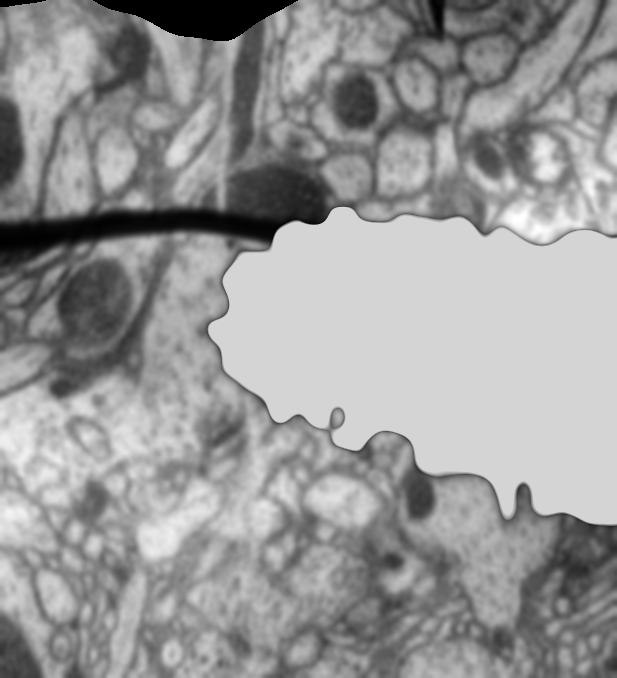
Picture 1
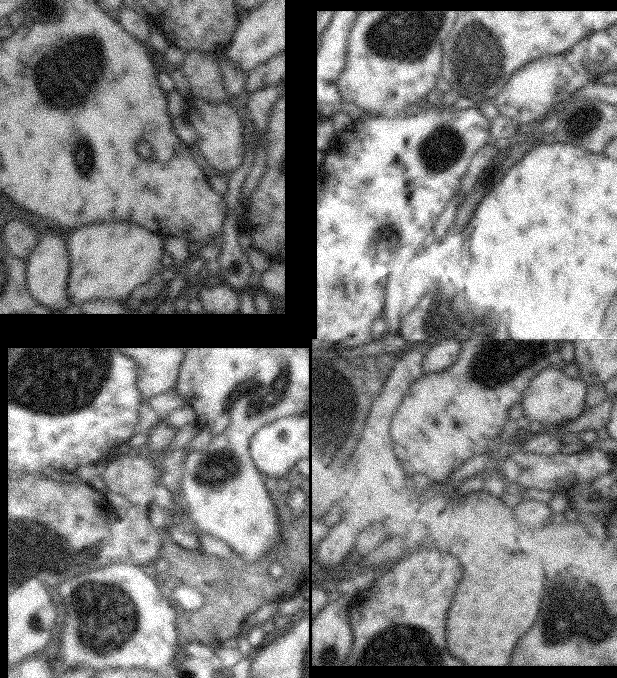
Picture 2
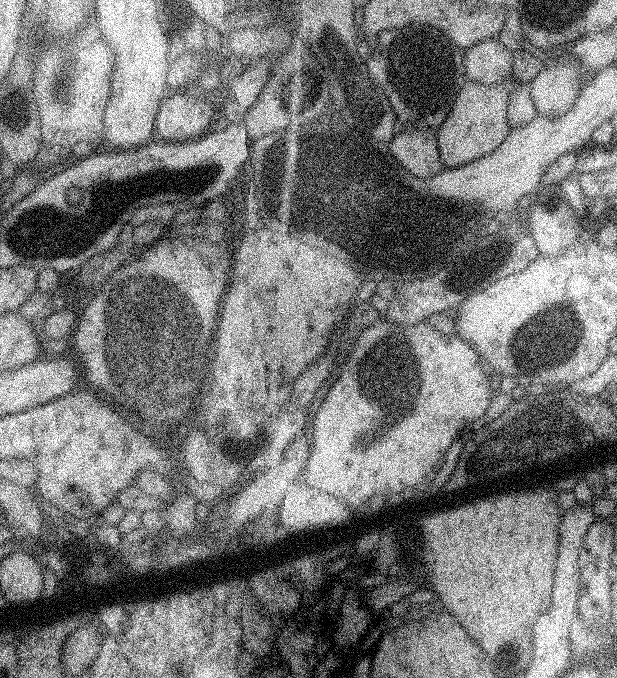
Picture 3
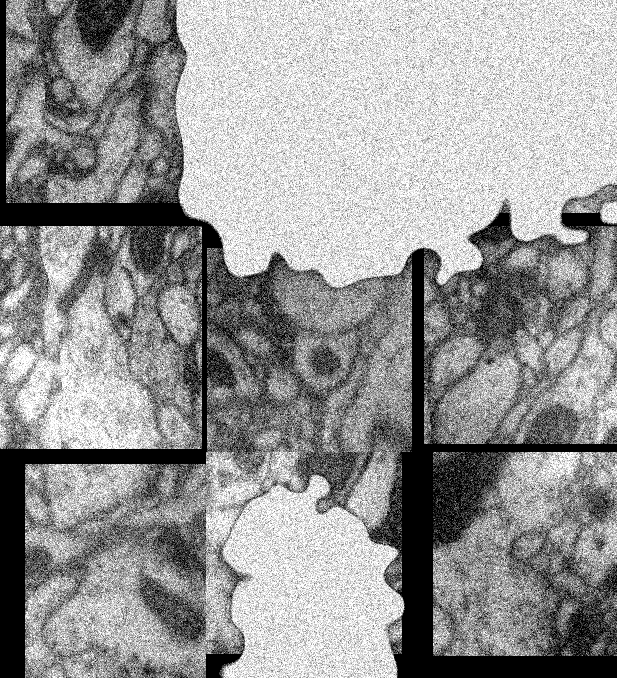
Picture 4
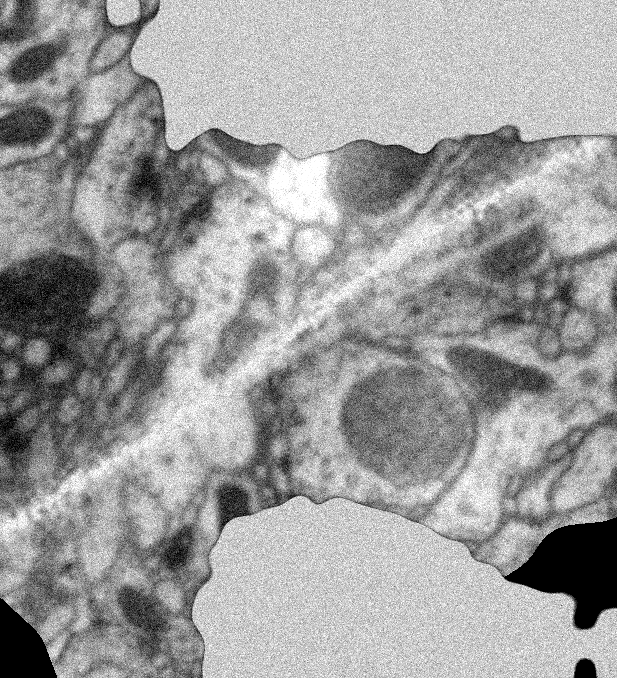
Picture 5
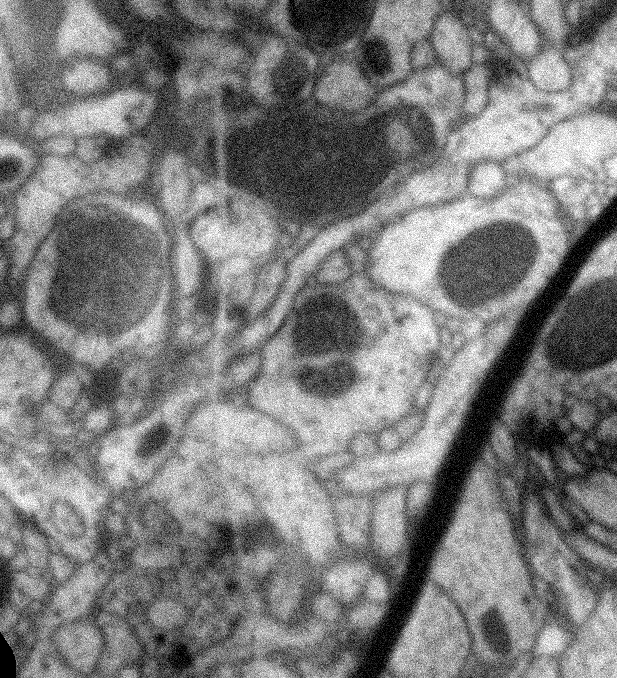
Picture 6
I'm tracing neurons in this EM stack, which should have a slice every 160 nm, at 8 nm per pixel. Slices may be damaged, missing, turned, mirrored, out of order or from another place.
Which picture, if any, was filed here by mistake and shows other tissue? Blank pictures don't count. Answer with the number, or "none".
2

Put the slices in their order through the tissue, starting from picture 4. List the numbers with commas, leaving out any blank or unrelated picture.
4, 5, 6, 3, 1

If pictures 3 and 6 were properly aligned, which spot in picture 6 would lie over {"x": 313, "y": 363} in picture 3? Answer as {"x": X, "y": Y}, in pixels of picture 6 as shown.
{"x": 259, "y": 307}

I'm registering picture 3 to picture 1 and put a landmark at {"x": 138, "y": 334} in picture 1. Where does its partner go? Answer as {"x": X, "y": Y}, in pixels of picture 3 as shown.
{"x": 187, "y": 366}

